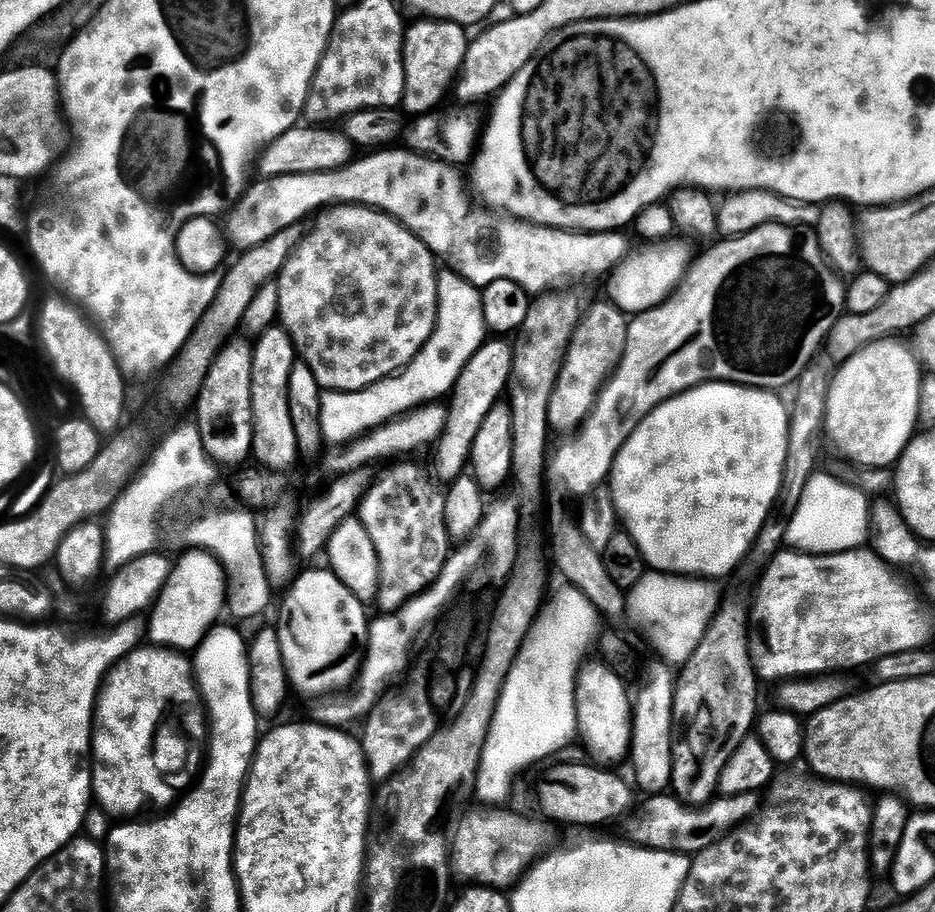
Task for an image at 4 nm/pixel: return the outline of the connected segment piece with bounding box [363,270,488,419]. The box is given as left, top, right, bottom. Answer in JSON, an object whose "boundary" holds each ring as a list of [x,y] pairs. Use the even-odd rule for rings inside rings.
{"boundary":[[[450,270],[441,271],[437,275],[435,330],[432,331],[418,353],[424,356],[424,364],[428,364],[428,372],[436,372],[436,368],[444,368],[444,376],[428,376],[428,380],[420,380],[420,372],[416,372],[416,364],[420,364],[420,358],[416,354],[411,363],[405,365],[398,373],[369,384],[364,389],[365,396],[376,396],[376,400],[380,400],[380,408],[384,408],[384,412],[388,412],[391,419],[438,400],[440,399],[438,397],[446,392],[448,394],[453,389],[453,385],[465,365],[484,344],[488,327],[482,314],[481,291],[474,287],[476,286],[464,280],[459,273]],[[444,332],[448,332],[448,336],[444,336]],[[432,348],[436,348],[436,352],[432,352]],[[428,356],[432,356],[432,360],[428,360]],[[436,356],[444,356],[444,360],[448,360],[448,364],[440,364],[440,360],[436,360]]]}

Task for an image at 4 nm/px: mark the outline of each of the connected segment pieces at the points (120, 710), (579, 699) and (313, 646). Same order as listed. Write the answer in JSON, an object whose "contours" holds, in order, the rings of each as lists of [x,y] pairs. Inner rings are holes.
{"contours":[[[[163,646],[147,647],[136,647],[127,656],[117,660],[105,675],[94,709],[95,723],[114,734],[140,726],[140,730],[148,730],[146,742],[152,738],[156,740],[160,726],[172,726],[180,731],[178,738],[190,736],[184,730],[199,730],[192,732],[192,736],[201,736],[206,728],[206,712],[202,702],[194,702],[194,708],[199,709],[186,714],[186,708],[191,706],[192,700],[202,700],[202,692],[196,689],[196,680],[192,677],[192,664],[184,657],[187,655]]],[[[599,662],[585,663],[576,674],[574,685],[574,711],[576,713],[576,727],[578,736],[584,739],[591,759],[600,766],[616,766],[620,759],[627,757],[632,743],[633,713],[630,711],[630,698],[624,693],[625,681],[616,676],[608,667]]],[[[302,572],[291,581],[280,608],[280,649],[288,674],[308,674],[310,670],[320,668],[336,658],[352,636],[370,638],[370,617],[364,613],[367,612],[366,605],[346,590],[335,572]]]]}

